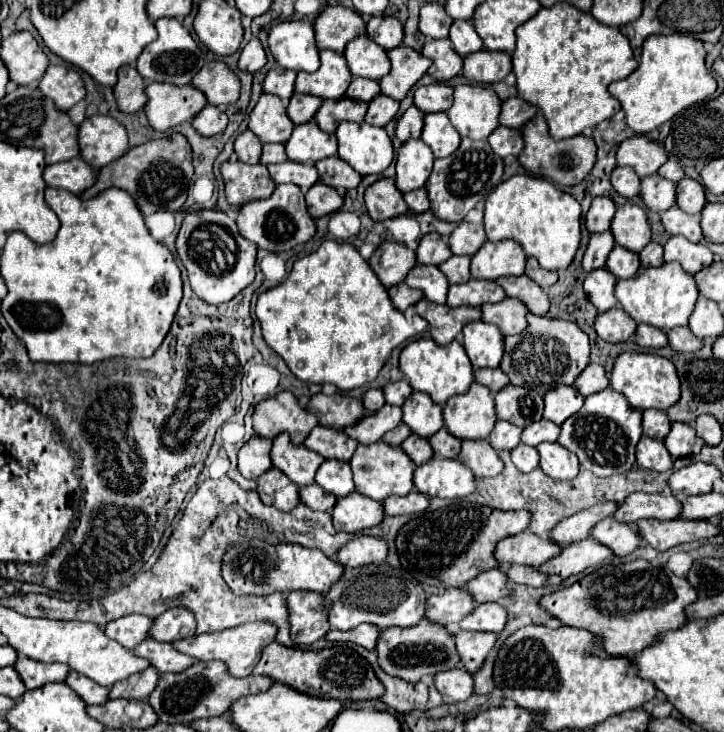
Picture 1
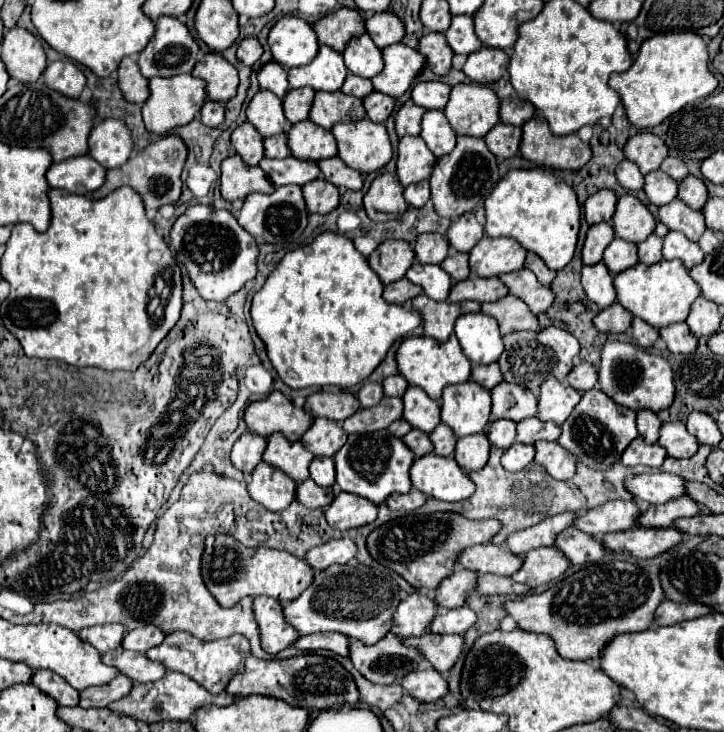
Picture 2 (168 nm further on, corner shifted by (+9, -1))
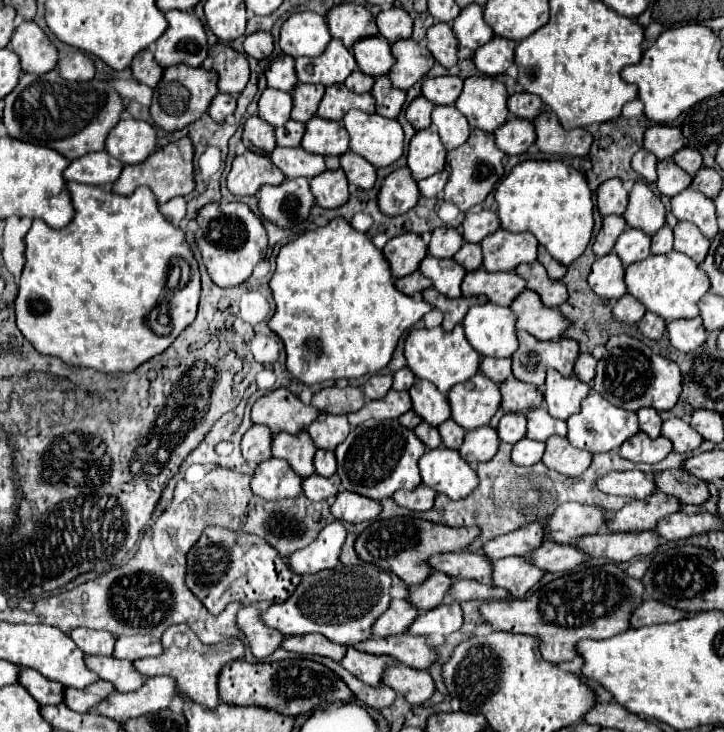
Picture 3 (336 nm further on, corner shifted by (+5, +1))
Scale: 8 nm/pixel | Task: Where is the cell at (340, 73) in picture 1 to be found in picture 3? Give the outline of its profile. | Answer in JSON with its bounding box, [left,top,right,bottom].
[295,39,357,85]

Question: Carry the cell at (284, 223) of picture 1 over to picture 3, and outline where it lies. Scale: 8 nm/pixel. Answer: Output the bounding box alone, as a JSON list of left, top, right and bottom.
[259,179,315,227]

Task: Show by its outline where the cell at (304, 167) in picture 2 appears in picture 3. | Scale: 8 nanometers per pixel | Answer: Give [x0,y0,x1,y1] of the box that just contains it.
[271,147,325,179]

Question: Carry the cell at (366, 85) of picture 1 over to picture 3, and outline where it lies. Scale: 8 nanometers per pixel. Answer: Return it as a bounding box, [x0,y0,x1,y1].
[345,69,375,93]

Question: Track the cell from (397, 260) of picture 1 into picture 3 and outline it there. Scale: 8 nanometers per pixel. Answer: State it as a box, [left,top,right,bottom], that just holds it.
[383,233,427,279]

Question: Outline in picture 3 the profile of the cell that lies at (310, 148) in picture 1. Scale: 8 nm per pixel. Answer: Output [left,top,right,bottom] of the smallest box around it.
[301,117,349,155]

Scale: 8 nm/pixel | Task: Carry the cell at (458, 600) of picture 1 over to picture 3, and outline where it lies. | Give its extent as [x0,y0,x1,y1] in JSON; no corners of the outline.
[371,599,417,637]

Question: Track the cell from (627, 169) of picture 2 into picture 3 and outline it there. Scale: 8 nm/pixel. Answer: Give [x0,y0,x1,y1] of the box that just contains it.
[631,149,657,181]

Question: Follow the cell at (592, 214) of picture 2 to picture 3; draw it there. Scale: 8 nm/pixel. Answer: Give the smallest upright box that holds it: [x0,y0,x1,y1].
[597,179,629,215]

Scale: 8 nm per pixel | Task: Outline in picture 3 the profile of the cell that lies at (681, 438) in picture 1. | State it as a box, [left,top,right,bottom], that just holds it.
[661,417,703,453]

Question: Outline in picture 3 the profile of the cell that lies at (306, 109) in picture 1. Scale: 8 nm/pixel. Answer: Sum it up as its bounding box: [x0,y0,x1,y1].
[291,83,325,123]

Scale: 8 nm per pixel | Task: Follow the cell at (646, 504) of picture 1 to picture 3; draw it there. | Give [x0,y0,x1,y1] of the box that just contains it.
[543,503,607,545]

